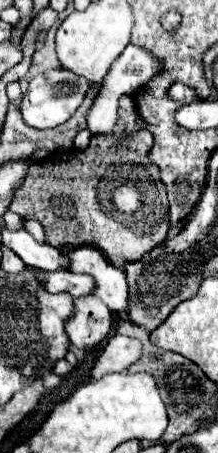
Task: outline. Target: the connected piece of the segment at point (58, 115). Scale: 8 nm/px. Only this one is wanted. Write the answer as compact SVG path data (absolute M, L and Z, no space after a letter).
M57 68L57 70L47 70L43 74L37 74L35 78L31 78L29 82L29 90L23 96L21 102L21 116L23 120L33 126L33 128L55 128L63 122L67 122L81 106L85 94L89 90L89 82L83 80L83 76L77 76L65 68Z

